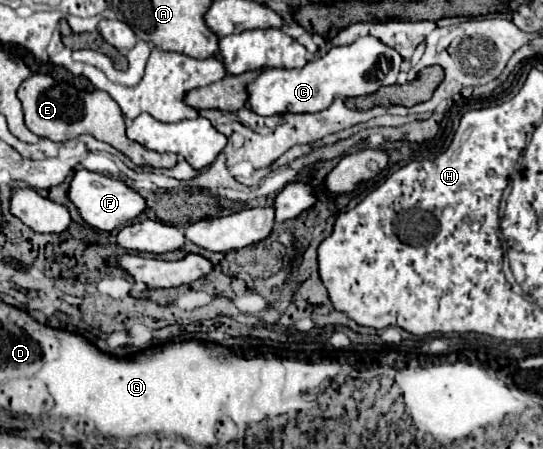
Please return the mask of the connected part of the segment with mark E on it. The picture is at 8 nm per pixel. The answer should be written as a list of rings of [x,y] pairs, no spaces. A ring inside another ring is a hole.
[[[35,73],[21,83],[17,95],[19,95],[19,101],[23,105],[25,125],[37,137],[51,139],[55,143],[63,143],[63,141],[75,139],[79,135],[93,135],[95,139],[105,141],[111,147],[115,147],[117,151],[121,151],[123,155],[127,155],[139,167],[147,165],[147,167],[155,167],[155,169],[171,169],[177,163],[177,155],[149,151],[143,145],[127,139],[123,113],[121,113],[119,105],[105,91],[87,93],[87,91],[81,91],[69,83],[53,81],[49,75]]]

